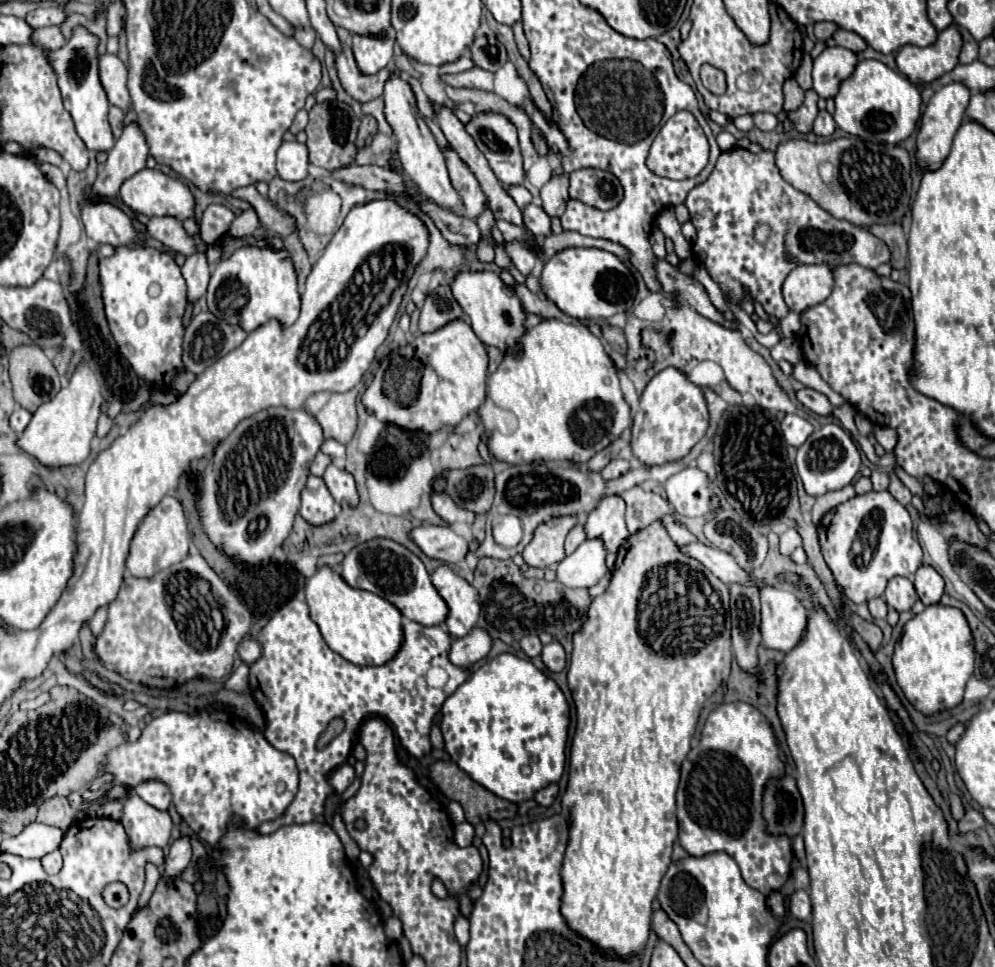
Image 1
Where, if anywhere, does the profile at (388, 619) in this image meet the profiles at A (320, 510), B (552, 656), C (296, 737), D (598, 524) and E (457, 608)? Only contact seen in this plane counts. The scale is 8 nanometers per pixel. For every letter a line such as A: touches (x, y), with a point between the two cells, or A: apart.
A: apart
B: apart
C: touches (337, 652)
D: apart
E: apart

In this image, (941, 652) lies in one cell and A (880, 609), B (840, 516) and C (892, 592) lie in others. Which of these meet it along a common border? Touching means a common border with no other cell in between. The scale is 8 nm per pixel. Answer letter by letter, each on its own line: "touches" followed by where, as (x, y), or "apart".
A: apart
B: touches (915, 571)
C: touches (915, 590)

